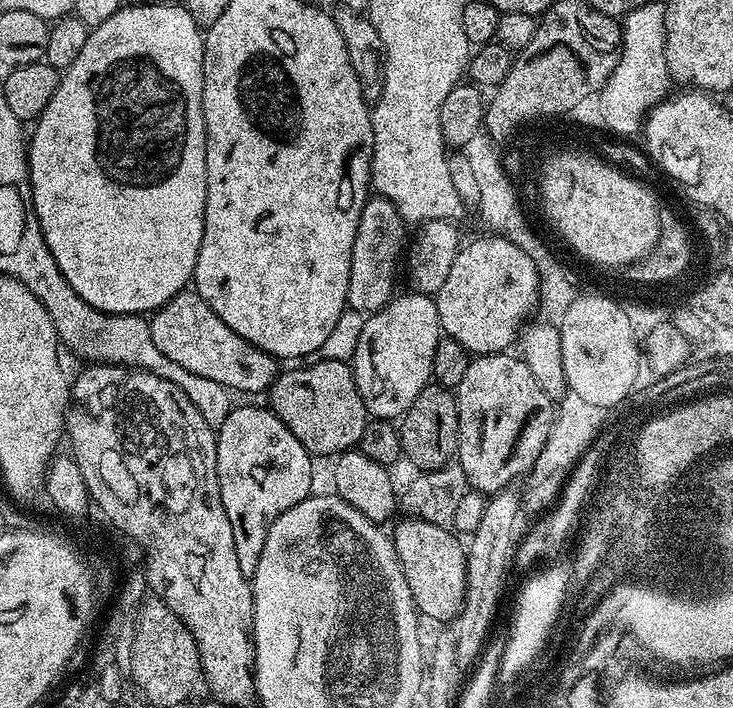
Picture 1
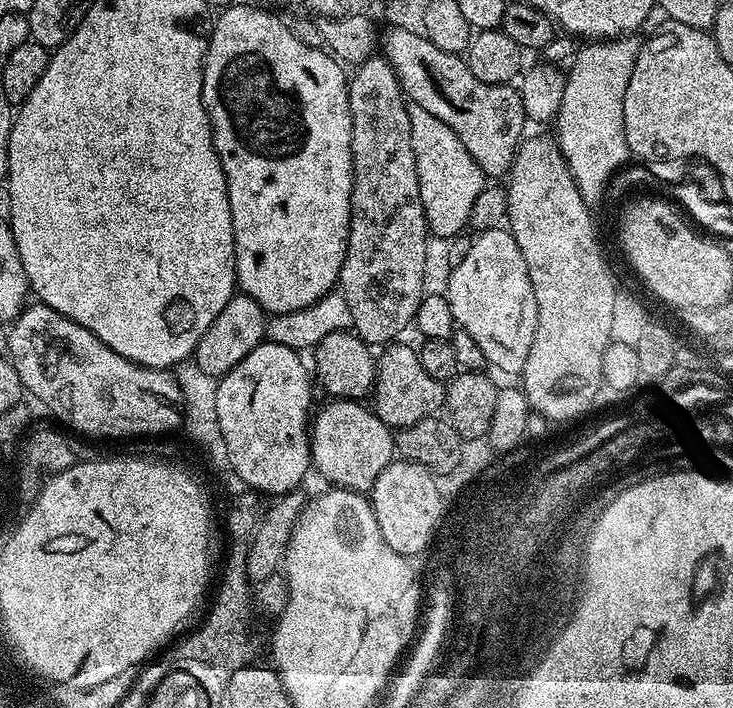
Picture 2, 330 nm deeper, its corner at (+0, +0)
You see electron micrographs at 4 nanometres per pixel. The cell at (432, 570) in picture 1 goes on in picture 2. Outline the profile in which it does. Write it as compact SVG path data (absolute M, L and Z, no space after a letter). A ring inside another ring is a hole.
M403 458L393 459L392 463L386 466L386 470L382 470L382 474L378 474L378 478L370 490L370 499L374 518L378 518L382 538L386 538L386 546L390 546L390 550L407 558L415 558L414 556L418 555L420 551L424 552L432 544L437 528L446 513L446 503L444 504L443 498L440 497L439 487L441 488L441 485L429 468L423 468L420 464Z

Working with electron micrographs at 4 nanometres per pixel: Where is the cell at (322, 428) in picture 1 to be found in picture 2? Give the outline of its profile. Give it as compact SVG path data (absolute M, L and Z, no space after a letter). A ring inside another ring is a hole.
M392 342L379 353L376 366L376 386L370 393L376 416L393 430L414 426L414 422L429 419L443 405L445 385L430 378L422 370L419 351L404 342Z

